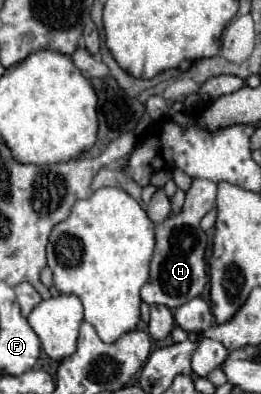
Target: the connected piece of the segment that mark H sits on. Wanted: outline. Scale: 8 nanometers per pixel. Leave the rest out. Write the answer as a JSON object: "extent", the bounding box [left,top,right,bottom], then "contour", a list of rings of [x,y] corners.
{"extent":[141,179,217,309],"contour":[[[193,179],[181,213],[165,219],[163,223],[155,227],[157,245],[155,245],[155,253],[151,261],[151,277],[147,285],[141,289],[141,299],[145,303],[177,309],[185,301],[191,301],[193,297],[201,295],[207,283],[207,267],[203,259],[207,237],[201,231],[199,221],[213,207],[215,195],[217,195],[217,183],[209,179]]]}

